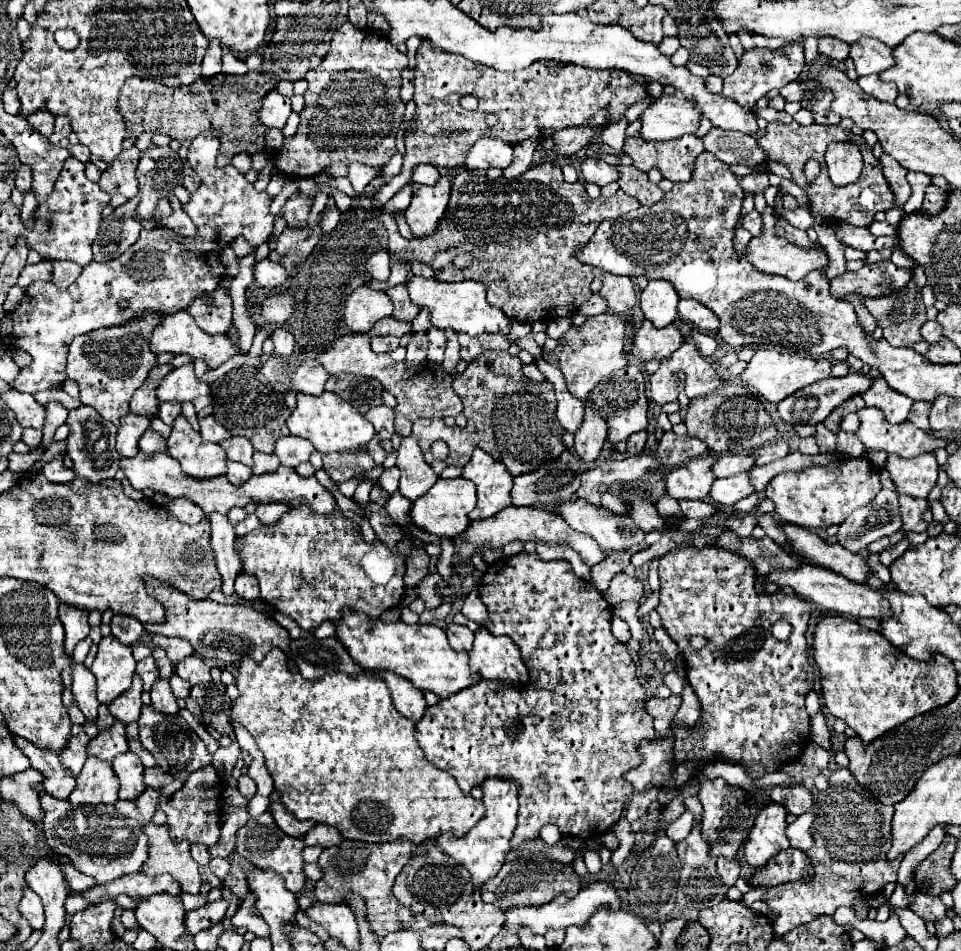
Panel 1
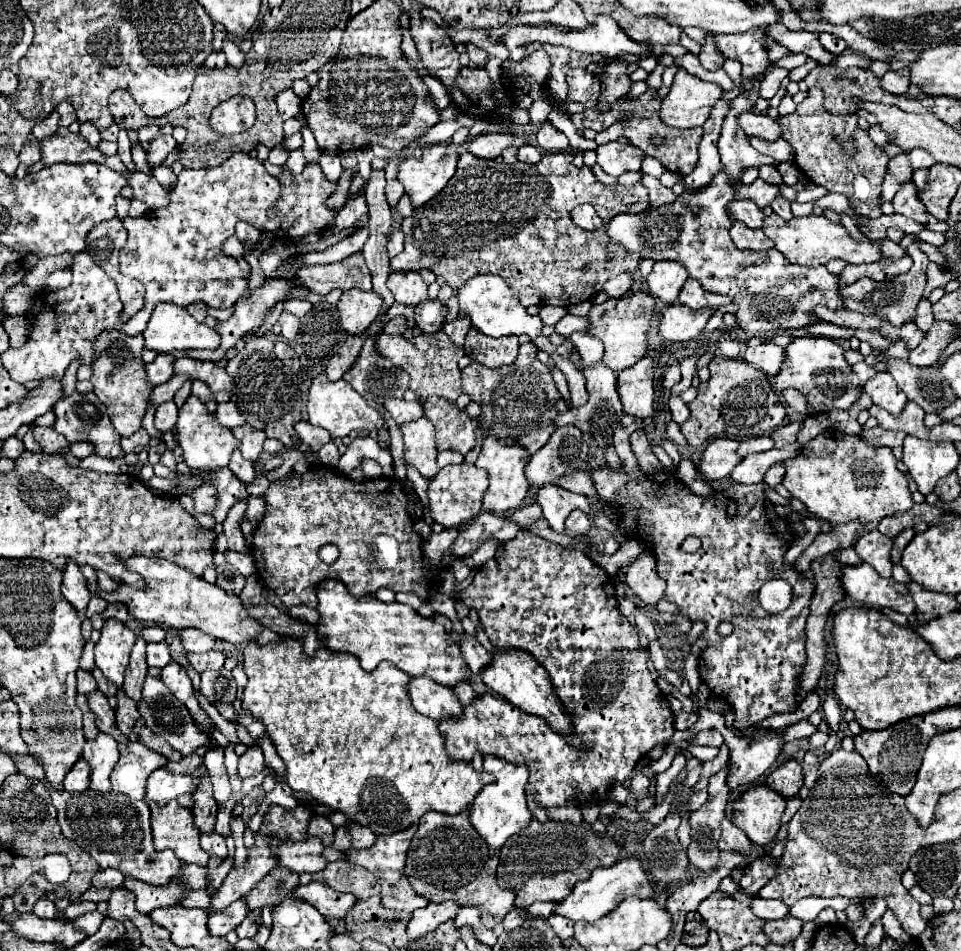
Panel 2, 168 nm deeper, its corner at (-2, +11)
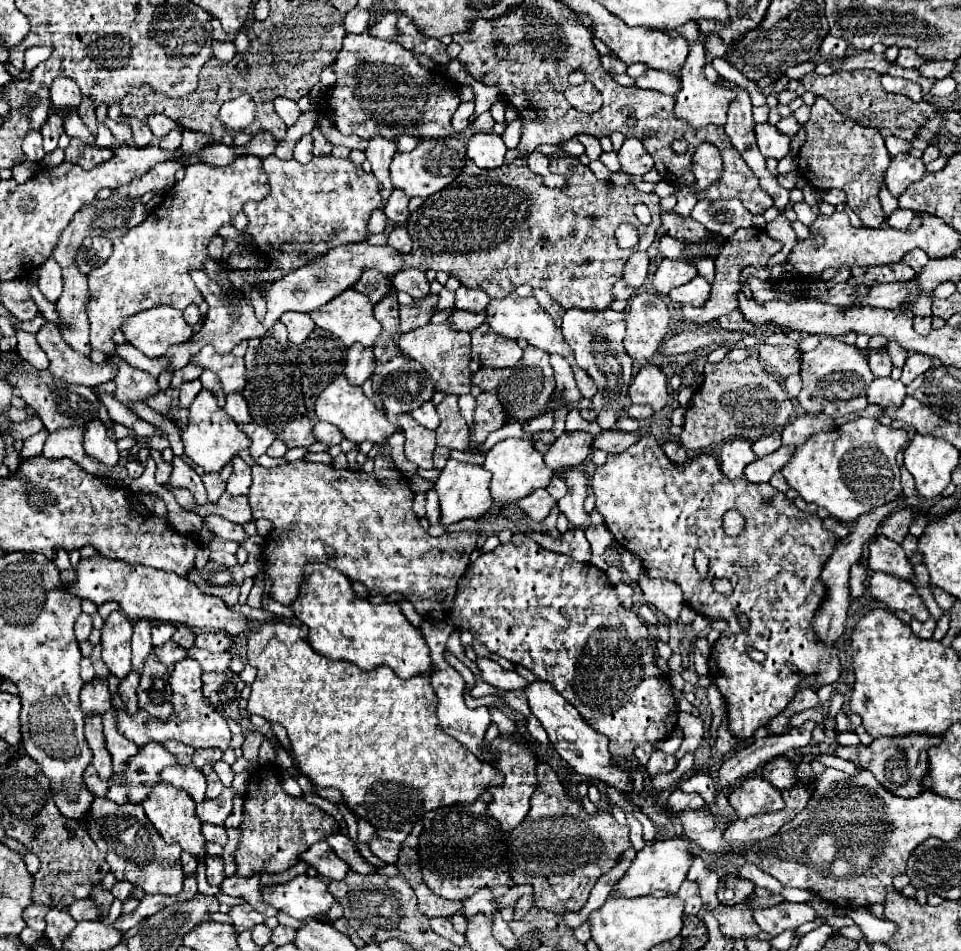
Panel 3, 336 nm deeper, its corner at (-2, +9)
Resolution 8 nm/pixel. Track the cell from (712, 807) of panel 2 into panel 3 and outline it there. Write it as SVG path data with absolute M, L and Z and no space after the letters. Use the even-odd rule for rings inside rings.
M805 721L801 727L793 727L791 731L779 735L779 737L763 737L757 739L753 745L739 751L733 759L721 765L717 773L717 787L731 787L731 783L737 783L741 777L751 775L759 765L765 765L767 761L781 757L789 749L805 747L811 743L811 731L813 721Z

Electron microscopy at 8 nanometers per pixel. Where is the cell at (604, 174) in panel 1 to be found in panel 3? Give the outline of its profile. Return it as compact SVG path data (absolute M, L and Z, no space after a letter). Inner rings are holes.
M633 137L625 139L625 143L617 151L617 157L619 157L621 169L625 173L643 175L653 169L653 157L645 151L645 147L641 145L639 139L633 139Z

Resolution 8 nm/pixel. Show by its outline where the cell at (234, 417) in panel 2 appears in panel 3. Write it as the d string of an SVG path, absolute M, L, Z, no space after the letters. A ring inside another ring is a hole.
M239 393L227 395L227 403L225 403L223 409L227 411L227 415L229 415L239 427L251 421L251 415L249 415L249 409L247 409L247 401L245 401L243 395L239 395Z

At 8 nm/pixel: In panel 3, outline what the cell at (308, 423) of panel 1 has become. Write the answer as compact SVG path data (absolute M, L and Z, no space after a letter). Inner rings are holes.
M339 375L333 383L329 383L321 395L317 397L315 403L315 415L319 421L323 423L331 423L335 425L345 439L353 441L353 443L363 443L363 441L371 441L371 443L381 443L387 437L391 437L395 433L395 425L387 421L387 417L375 409L375 405L363 395L361 387L351 385L343 375Z

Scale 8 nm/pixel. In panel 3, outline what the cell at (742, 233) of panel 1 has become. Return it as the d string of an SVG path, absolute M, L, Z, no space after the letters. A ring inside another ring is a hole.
M751 227L751 229L739 229L735 231L735 235L731 235L731 239L725 241L719 257L715 259L715 281L711 285L711 299L699 307L699 309L693 309L693 307L681 307L681 317L683 317L683 325L705 325L705 323L711 323L715 319L719 319L721 315L737 309L737 293L741 291L741 285L739 285L739 273L745 265L755 265L755 267L765 267L767 265L767 259L771 255L775 255L777 251L781 251L781 243L771 239L763 229L757 229L757 227Z

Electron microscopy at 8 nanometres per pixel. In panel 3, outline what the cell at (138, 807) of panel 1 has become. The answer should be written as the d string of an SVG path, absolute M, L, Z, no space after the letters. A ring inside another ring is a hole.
M173 765L173 767L165 767L161 771L161 781L173 785L175 789L187 791L195 803L201 803L205 799L205 777L201 771L197 771L195 767L181 767L181 765Z

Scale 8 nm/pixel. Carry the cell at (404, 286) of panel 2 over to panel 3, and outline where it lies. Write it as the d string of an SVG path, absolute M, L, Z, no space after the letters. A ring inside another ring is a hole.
M403 269L391 277L395 291L405 291L415 299L423 299L429 295L429 281L425 279L425 271L421 269Z

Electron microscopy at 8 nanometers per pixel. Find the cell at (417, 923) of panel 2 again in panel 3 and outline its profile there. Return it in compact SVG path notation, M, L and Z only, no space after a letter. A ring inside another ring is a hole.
M487 889L477 891L473 897L469 897L467 901L463 901L461 915L465 919L471 919L477 913L483 913L487 917L493 917L497 913L497 909L493 907L493 895L491 895L491 891L487 891Z

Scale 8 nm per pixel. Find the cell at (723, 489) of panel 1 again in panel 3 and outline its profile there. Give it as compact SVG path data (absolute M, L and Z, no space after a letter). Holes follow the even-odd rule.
M783 445L779 451L763 457L763 459L755 459L753 463L749 463L743 471L743 475L751 481L751 483L765 483L771 479L771 475L775 471L779 471L781 467L785 467L789 463L789 459L793 457L795 447L793 445Z

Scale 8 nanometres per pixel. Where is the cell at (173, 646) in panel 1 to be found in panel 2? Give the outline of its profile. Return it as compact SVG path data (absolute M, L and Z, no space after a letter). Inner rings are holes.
M183 629L181 641L185 651L189 653L207 653L215 647L215 637L209 637L207 633L199 633L199 629Z

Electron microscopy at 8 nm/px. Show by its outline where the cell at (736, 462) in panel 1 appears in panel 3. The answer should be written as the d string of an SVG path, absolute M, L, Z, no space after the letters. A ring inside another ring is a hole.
M775 431L775 433L771 433L771 435L763 437L763 439L757 439L753 443L753 451L755 451L757 457L765 457L765 455L777 451L779 447L781 447L781 433L779 431Z

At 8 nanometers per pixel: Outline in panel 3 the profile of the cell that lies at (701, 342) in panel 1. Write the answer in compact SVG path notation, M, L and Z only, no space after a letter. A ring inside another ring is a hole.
M747 357L741 363L729 363L723 359L715 365L705 365L703 385L693 393L679 443L687 451L707 451L729 439L757 441L771 431L781 431L793 411L793 403L787 397L777 375L767 373L757 357Z

